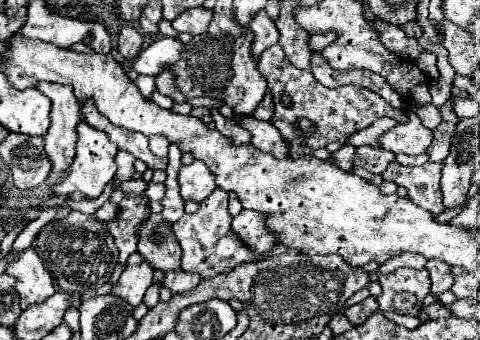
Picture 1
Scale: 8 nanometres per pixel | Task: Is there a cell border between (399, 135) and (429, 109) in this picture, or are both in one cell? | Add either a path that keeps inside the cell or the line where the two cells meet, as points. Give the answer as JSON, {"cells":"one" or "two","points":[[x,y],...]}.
{"cells":"two","points":[[414,113],[420,117],[422,124],[426,128],[429,128],[433,131]]}

